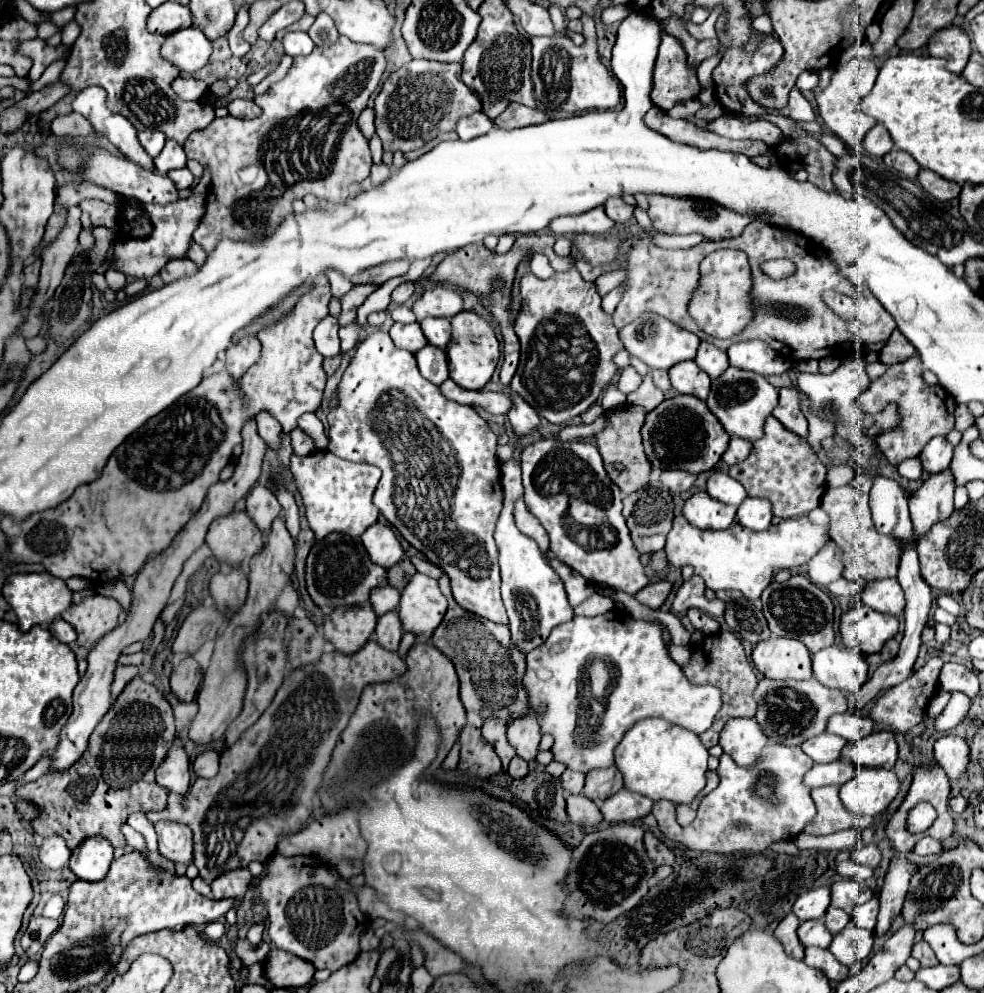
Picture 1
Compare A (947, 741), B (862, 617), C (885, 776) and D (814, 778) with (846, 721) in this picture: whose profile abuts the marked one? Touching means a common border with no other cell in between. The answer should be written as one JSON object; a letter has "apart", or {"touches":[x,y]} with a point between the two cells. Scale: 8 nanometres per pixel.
{"A":"apart","B":"apart","C":"apart","D":"apart"}

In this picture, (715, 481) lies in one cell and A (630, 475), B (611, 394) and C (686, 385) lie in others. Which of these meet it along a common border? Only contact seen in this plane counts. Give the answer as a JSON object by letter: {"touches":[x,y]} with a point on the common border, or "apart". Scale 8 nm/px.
{"A":"apart","B":"apart","C":"apart"}

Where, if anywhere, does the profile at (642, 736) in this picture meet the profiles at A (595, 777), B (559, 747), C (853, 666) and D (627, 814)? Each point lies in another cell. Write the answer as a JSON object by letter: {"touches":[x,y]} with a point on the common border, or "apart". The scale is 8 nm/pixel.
{"A":{"touches":[621,774]},"B":{"touches":[651,717]},"C":"apart","D":{"touches":[640,794]}}

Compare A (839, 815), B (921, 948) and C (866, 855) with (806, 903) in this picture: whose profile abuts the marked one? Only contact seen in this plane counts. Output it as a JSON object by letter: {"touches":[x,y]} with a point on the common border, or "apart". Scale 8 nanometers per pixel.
{"A":"apart","B":"apart","C":"apart"}

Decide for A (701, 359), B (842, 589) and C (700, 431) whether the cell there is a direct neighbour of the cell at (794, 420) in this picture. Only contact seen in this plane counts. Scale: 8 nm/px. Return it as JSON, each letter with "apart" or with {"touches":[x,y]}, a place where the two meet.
{"A":"apart","B":"apart","C":"apart"}

